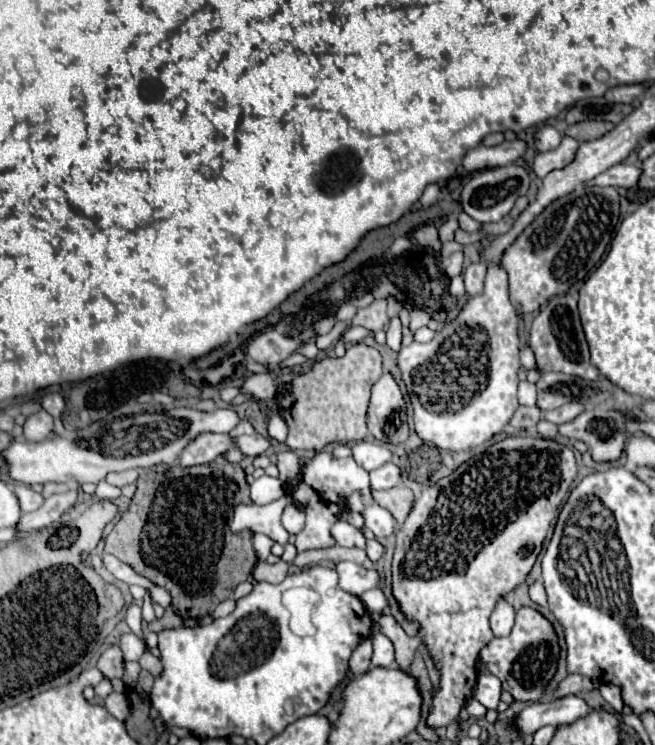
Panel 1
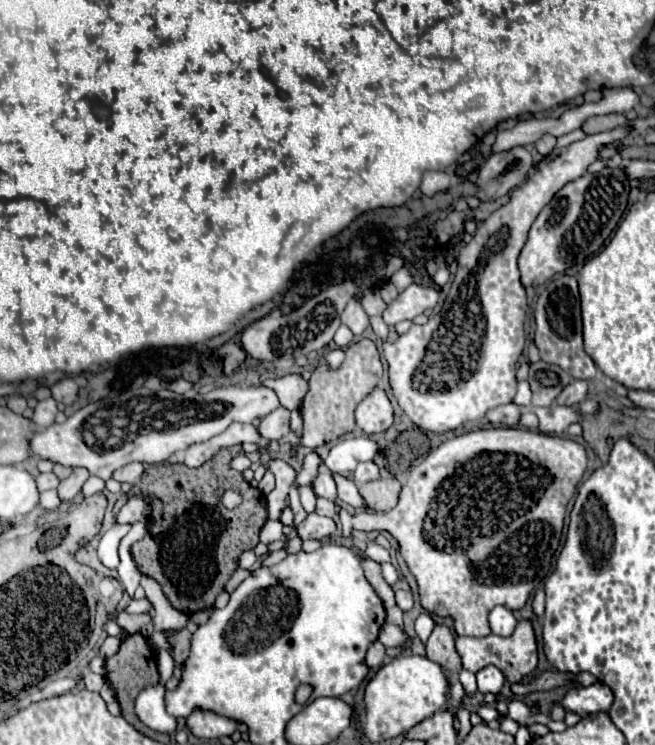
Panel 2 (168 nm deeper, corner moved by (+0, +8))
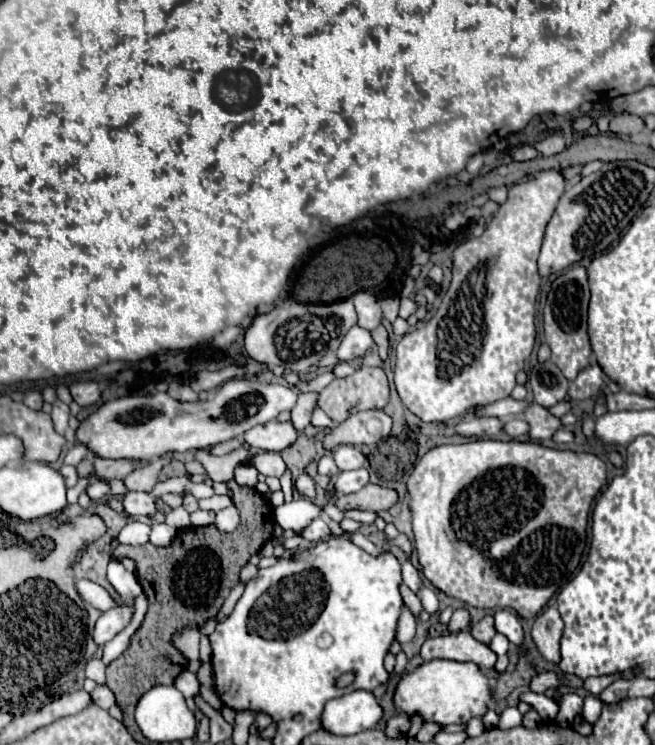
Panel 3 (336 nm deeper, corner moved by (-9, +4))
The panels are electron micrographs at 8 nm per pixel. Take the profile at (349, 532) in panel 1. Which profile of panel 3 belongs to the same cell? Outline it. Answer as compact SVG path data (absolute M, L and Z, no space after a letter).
M315 518L311 526L303 532L303 538L309 542L321 542L321 540L327 540L329 536L331 536L331 528L323 518Z

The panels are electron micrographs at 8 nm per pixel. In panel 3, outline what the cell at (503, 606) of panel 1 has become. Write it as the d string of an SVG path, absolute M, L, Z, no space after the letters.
M497 610L495 612L495 628L499 634L507 636L507 640L513 646L521 646L523 644L523 626L521 620L509 612L509 610Z

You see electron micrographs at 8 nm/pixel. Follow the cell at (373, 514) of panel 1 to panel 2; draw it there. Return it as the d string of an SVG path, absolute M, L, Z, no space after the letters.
M332 472L332 478L334 478L336 488L338 488L338 500L342 500L354 508L366 508L362 496L358 494L358 488L352 480L348 480L344 474L338 474L338 472Z

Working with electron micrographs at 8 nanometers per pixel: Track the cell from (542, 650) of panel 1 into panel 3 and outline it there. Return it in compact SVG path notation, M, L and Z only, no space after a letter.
M469 632L429 638L421 648L421 656L423 660L445 658L457 662L473 662L485 672L489 672L497 662L497 654L487 644L475 640Z

